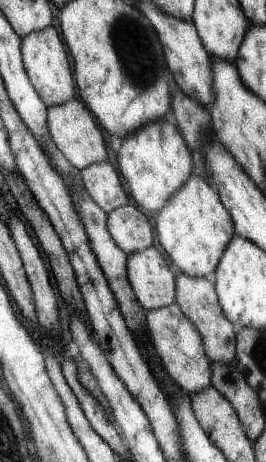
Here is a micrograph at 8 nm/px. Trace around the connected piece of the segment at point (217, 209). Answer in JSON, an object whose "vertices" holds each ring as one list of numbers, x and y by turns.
{"vertices":[[196,173,156,215,158,242,170,255,179,272,204,278,210,272,216,272,226,247,236,234,236,227,232,215,221,201,220,192,213,184]]}

